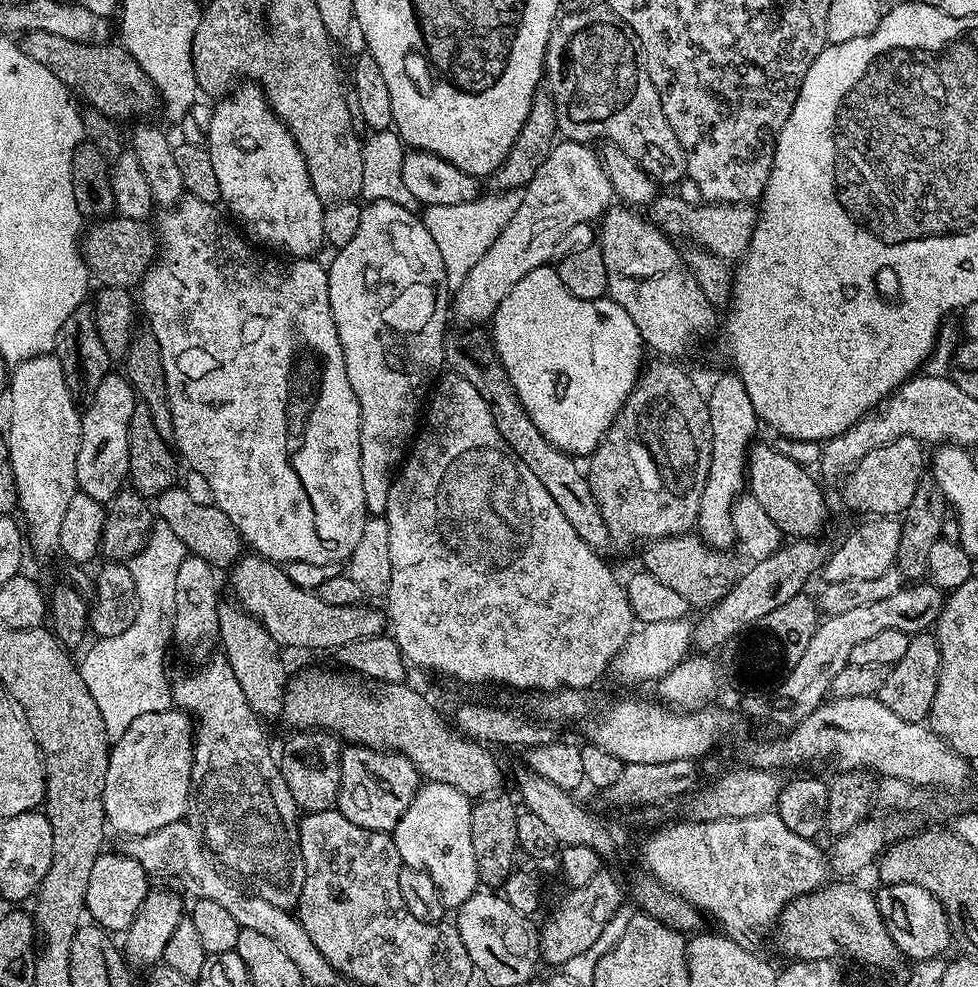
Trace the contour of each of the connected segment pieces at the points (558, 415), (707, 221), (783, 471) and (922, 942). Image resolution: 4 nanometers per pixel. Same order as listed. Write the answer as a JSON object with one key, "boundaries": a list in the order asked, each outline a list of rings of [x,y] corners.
{"boundaries":[[[[552,266],[530,270],[530,274],[526,274],[526,278],[522,278],[518,282],[518,286],[514,286],[514,290],[510,290],[510,294],[506,294],[506,298],[498,306],[496,315],[490,321],[490,339],[496,348],[502,366],[508,371],[510,382],[518,394],[526,414],[530,414],[534,426],[538,426],[538,430],[542,430],[542,434],[555,448],[568,453],[573,458],[591,457],[592,451],[600,445],[602,438],[610,430],[614,418],[622,410],[626,398],[634,390],[634,386],[640,379],[640,373],[646,364],[646,359],[644,360],[644,352],[646,353],[644,338],[638,332],[638,326],[634,326],[634,318],[630,318],[630,314],[626,314],[626,310],[622,310],[622,306],[618,306],[618,302],[614,302],[611,298],[602,300],[574,298],[574,294],[570,294],[570,290],[566,290],[566,286],[562,286],[560,273]]],[[[657,195],[647,205],[646,215],[661,232],[669,237],[686,236],[711,256],[719,256],[725,262],[736,262],[748,251],[748,243],[756,225],[757,209],[752,204],[687,204],[680,196]]],[[[753,443],[748,450],[748,467],[746,469],[746,488],[747,491],[756,499],[758,506],[770,514],[770,519],[774,526],[778,526],[781,533],[788,538],[816,538],[821,534],[824,523],[828,520],[828,504],[824,501],[824,492],[816,485],[816,480],[811,476],[809,469],[786,458],[785,454],[776,452],[771,443]]],[[[890,884],[879,890],[881,892],[875,893],[876,904],[880,908],[882,918],[888,921],[888,933],[892,936],[892,941],[896,943],[901,953],[905,957],[909,956],[912,962],[923,962],[943,957],[945,955],[943,952],[947,950],[948,943],[952,940],[952,932],[954,936],[954,928],[939,898],[930,890],[917,884]]]]}

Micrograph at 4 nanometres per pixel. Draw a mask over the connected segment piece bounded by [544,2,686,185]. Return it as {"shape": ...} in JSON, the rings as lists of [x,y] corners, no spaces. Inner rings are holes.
{"shape":[[[598,2],[586,10],[564,12],[552,26],[544,67],[546,91],[553,98],[558,132],[563,139],[581,142],[600,140],[618,146],[630,154],[630,158],[637,160],[661,185],[676,184],[680,179],[685,179],[684,151],[678,142],[678,134],[674,134],[670,122],[666,122],[658,90],[654,90],[650,74],[646,74],[642,67],[636,37],[620,21],[614,9]]]}

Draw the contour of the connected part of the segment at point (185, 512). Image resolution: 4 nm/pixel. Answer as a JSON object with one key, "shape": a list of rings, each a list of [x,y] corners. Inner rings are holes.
{"shape":[[[180,486],[166,489],[156,498],[155,504],[157,517],[170,526],[191,555],[202,557],[215,568],[231,567],[240,558],[244,548],[243,537],[230,518],[216,505],[203,506],[191,501],[189,494]]]}

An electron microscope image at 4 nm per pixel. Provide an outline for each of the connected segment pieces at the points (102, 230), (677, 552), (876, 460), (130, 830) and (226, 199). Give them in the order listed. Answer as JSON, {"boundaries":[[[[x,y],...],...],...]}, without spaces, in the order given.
{"boundaries":[[[[113,214],[95,221],[82,240],[82,255],[97,285],[106,288],[135,289],[158,255],[158,237],[145,221]]],[[[696,534],[683,536],[662,536],[658,540],[649,540],[643,545],[644,564],[643,571],[648,572],[658,582],[666,582],[670,590],[682,594],[686,602],[693,608],[709,609],[724,597],[726,583],[737,579],[738,571],[732,565],[727,551],[710,548],[705,540]]],[[[900,437],[897,441],[872,449],[843,477],[844,500],[856,512],[868,512],[873,517],[899,517],[913,501],[914,492],[926,475],[925,445],[914,437]]],[[[169,710],[164,713],[145,714],[142,718],[135,719],[130,723],[126,731],[120,737],[114,740],[108,754],[108,769],[106,770],[106,786],[104,787],[104,819],[107,827],[112,828],[116,832],[121,832],[121,837],[131,838],[134,836],[145,836],[154,830],[162,830],[162,826],[170,826],[174,822],[184,820],[186,814],[184,811],[189,811],[190,797],[192,795],[192,750],[194,747],[194,724],[189,713],[183,710]]],[[[241,83],[217,104],[208,120],[206,147],[214,162],[223,207],[248,227],[247,235],[257,245],[281,248],[281,253],[292,258],[315,257],[326,243],[322,230],[326,205],[314,194],[292,133],[277,118],[257,83]]]]}

